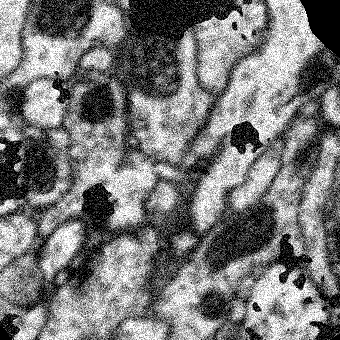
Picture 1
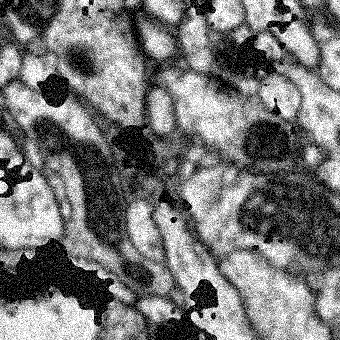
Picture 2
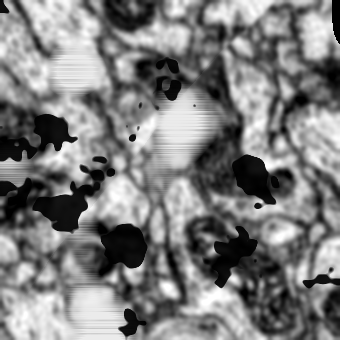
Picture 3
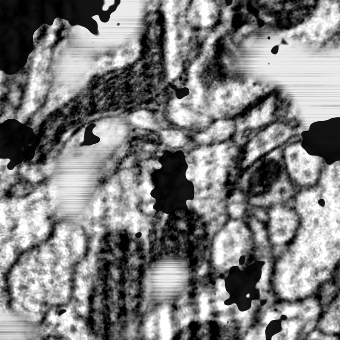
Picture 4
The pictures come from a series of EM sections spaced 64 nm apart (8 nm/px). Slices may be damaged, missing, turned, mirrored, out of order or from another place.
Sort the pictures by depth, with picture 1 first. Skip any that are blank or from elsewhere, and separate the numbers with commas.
1, 2, 4, 3

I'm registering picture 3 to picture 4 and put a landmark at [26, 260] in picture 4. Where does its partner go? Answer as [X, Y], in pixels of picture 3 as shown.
[17, 21]

